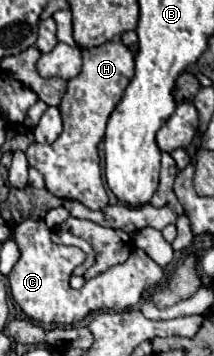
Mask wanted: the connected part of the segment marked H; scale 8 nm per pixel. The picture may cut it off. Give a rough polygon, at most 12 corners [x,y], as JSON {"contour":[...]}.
{"contour":[[83,49],[61,97],[63,133],[29,165],[61,197],[109,201],[99,141],[133,79],[137,51]]}

